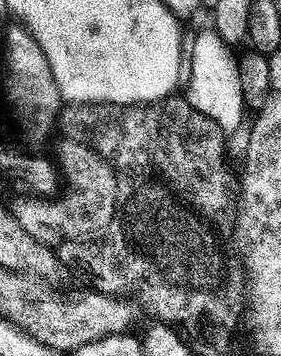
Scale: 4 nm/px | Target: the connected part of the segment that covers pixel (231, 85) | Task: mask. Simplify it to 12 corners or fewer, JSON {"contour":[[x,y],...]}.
{"contour":[[214,29],[189,42],[187,103],[224,135],[243,126],[236,61]]}

